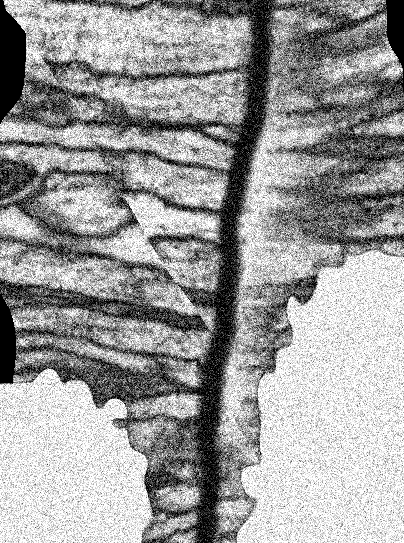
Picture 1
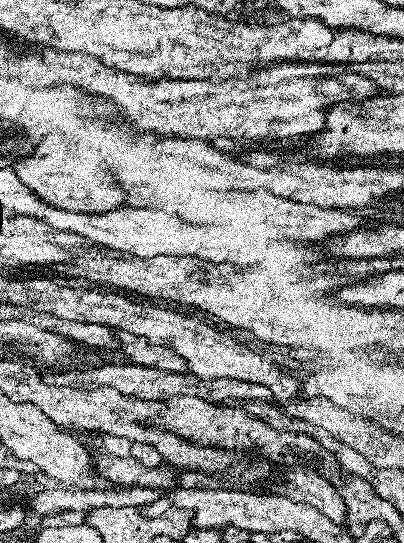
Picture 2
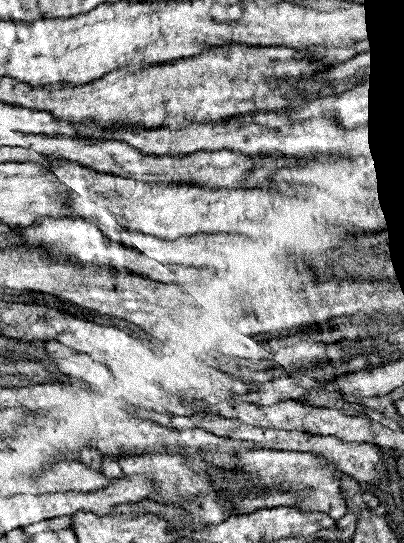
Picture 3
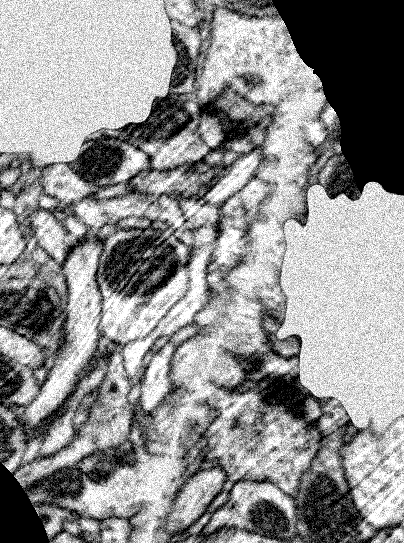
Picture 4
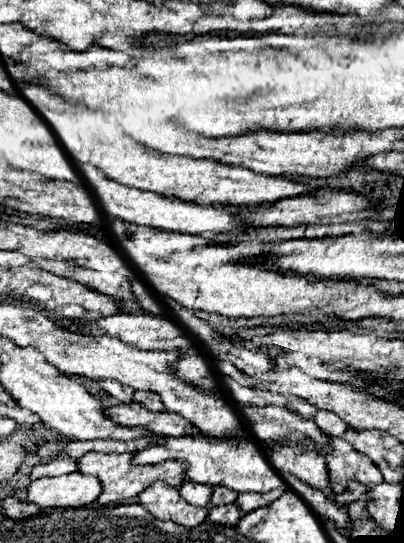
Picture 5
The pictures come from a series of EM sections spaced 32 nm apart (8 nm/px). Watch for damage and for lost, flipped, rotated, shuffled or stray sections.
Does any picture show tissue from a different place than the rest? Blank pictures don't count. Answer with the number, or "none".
4

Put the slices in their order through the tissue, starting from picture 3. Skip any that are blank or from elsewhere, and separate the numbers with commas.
3, 1, 2, 5

